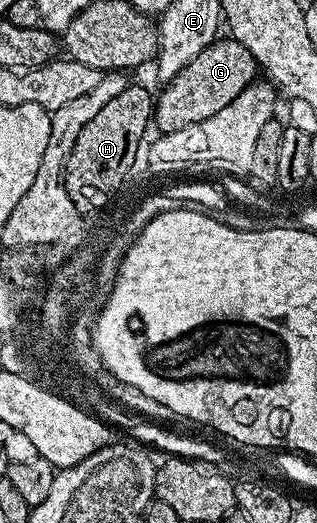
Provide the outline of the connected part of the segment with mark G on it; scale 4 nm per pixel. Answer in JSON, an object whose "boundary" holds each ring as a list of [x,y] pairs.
{"boundary":[[[219,38],[209,44],[192,62],[176,74],[174,80],[165,85],[162,97],[157,97],[154,105],[153,123],[158,124],[157,131],[175,132],[184,130],[184,126],[192,126],[196,122],[204,122],[204,118],[212,118],[212,114],[220,114],[232,98],[236,98],[250,84],[255,83],[259,75],[258,63],[252,54],[240,42],[233,38]]]}

